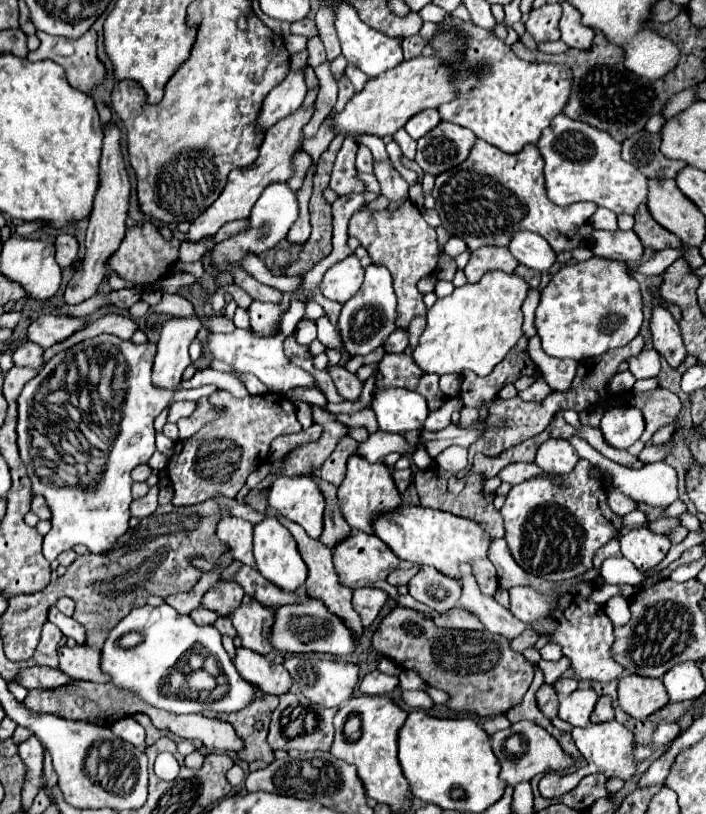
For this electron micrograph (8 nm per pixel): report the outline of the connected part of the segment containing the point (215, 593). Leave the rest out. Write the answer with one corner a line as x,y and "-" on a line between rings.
222,580
216,582
214,588
210,588
204,596
202,596
202,606
214,610
220,616
228,616
234,608
238,608
240,600
244,596
244,590
240,586
236,586
234,580

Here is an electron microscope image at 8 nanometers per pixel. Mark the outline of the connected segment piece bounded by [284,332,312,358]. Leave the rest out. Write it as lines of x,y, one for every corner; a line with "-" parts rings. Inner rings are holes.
294,332
294,334
290,334
290,336
284,340
284,354
286,354
288,358
292,358
292,356
312,358
310,348
308,348
308,346
304,346
304,344
298,344
298,342
296,342
296,332

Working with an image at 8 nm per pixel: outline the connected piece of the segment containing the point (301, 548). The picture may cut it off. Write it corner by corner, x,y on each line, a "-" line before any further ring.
276,514
276,520
292,532
292,536
294,536
294,540
296,540
296,544
298,544
298,552
300,552
302,560
304,560
306,566
308,566
308,580
306,580
306,590
308,590
308,594
314,596
314,598
320,598
334,614
338,614
338,616
346,622
348,628
354,630
356,636
360,636
360,634
362,634
362,622
360,622
360,616
356,614
356,610
352,608
352,590
350,590
350,588
344,588
344,586
338,582
338,574
336,574
336,570
334,570
334,566
332,566
332,552
330,552
330,548
328,548
328,546
322,546
320,540
310,538
300,524
286,522
286,518
280,518
280,514

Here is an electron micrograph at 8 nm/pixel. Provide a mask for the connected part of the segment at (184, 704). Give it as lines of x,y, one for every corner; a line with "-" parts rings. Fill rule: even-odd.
162,604
158,608
154,606
142,606
132,610
126,618
122,618
108,634
104,646
102,646
102,660
100,660
100,670
104,670
104,674
110,676
110,682
124,692
132,692
138,698
142,698
144,702
152,704
154,708
166,710
166,712
174,712
174,714
186,714
186,712
202,712
204,704
202,702
188,702
188,700
178,700
178,698
162,698
162,684
164,678
168,678
172,664
176,664
176,660
186,654
188,650
192,650
194,646
212,646
212,656
218,660
220,668
232,668
230,664
230,656
222,646
222,636
214,626
196,626
192,622
190,616
182,616
178,614
174,608
170,608
168,604
-
130,632
138,632
140,636
144,634
142,642
126,648
122,646
122,638

